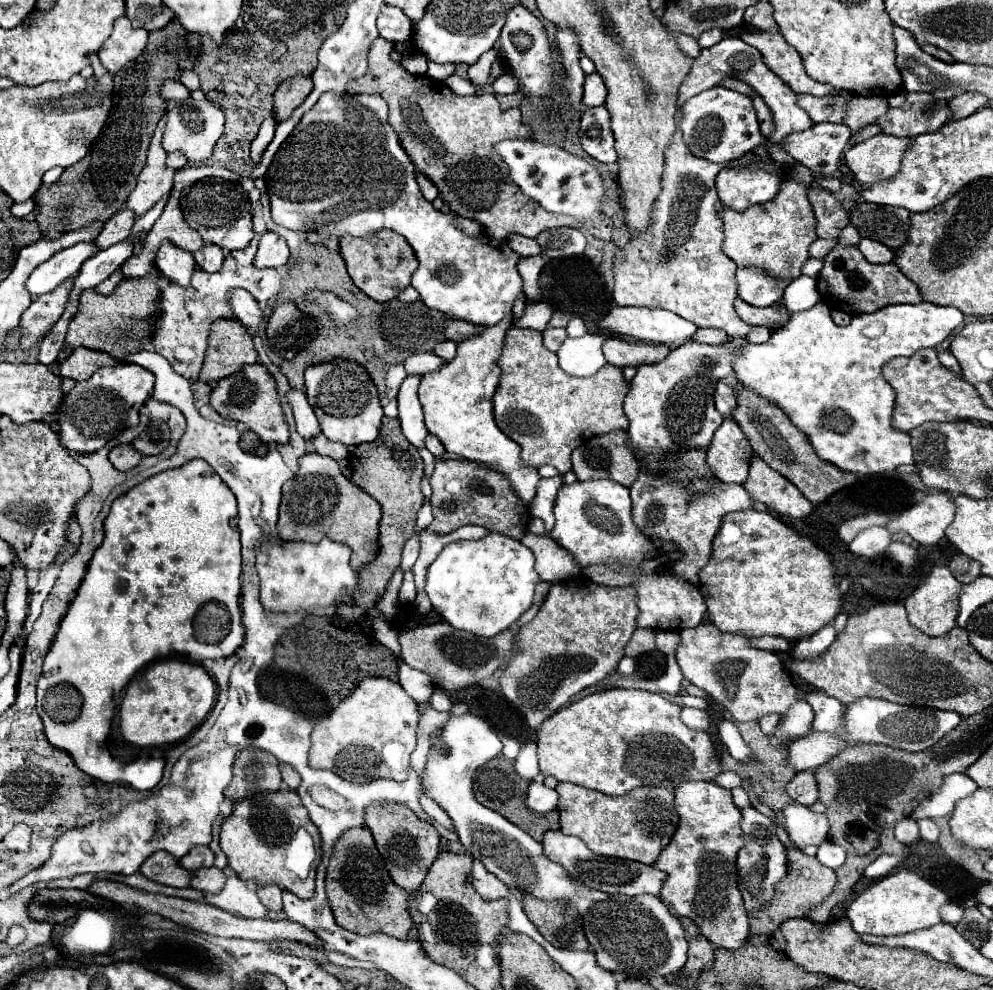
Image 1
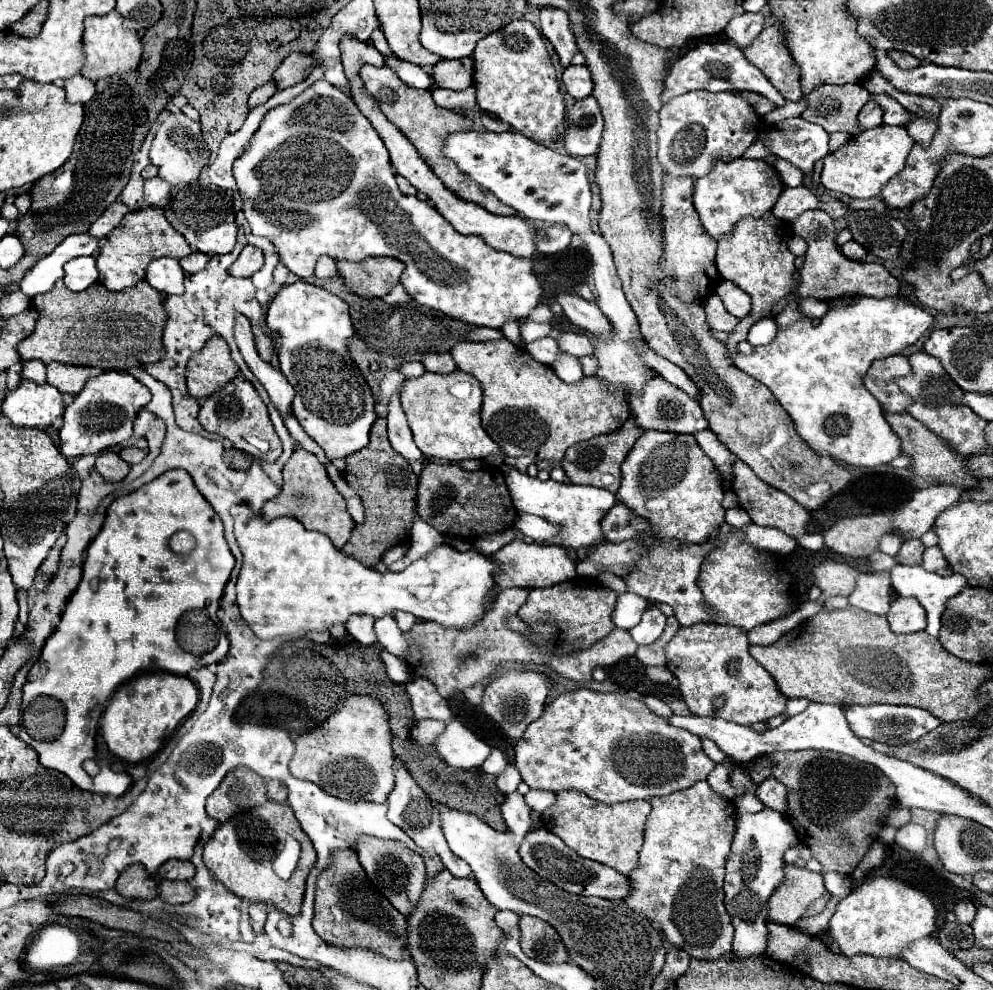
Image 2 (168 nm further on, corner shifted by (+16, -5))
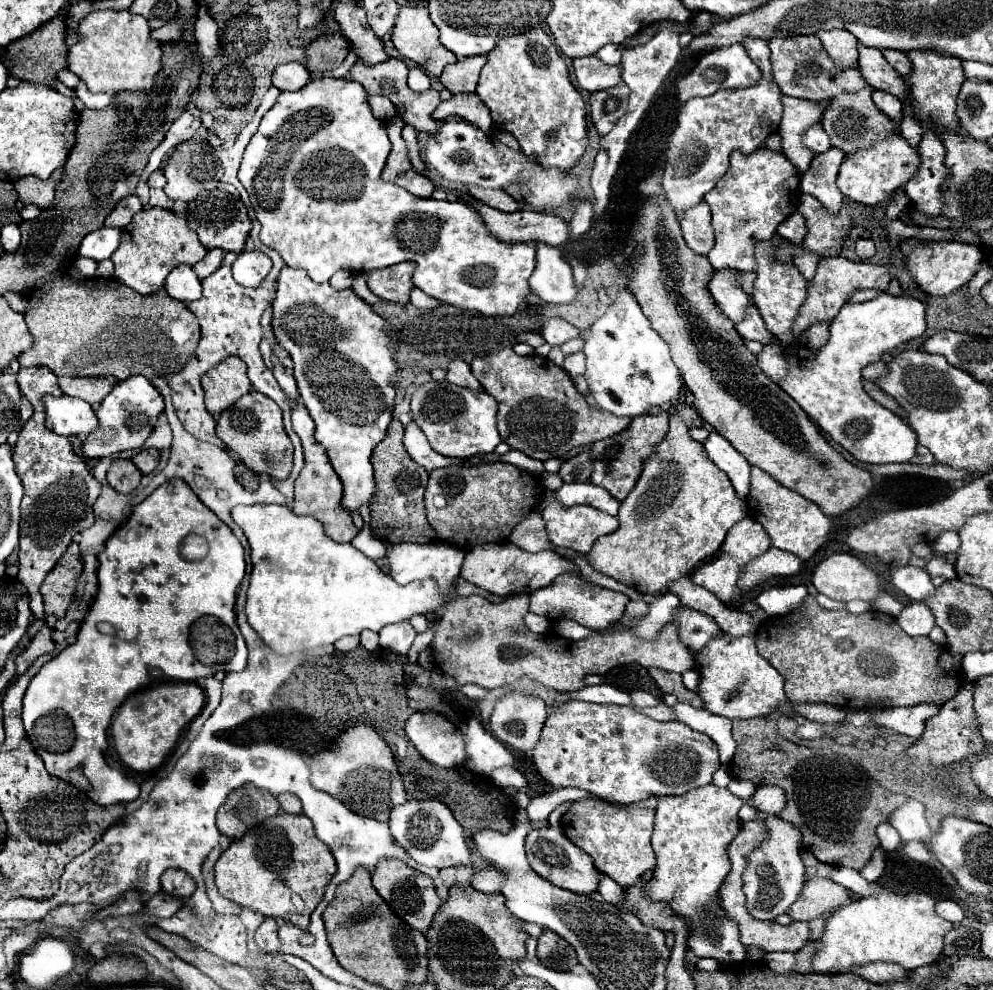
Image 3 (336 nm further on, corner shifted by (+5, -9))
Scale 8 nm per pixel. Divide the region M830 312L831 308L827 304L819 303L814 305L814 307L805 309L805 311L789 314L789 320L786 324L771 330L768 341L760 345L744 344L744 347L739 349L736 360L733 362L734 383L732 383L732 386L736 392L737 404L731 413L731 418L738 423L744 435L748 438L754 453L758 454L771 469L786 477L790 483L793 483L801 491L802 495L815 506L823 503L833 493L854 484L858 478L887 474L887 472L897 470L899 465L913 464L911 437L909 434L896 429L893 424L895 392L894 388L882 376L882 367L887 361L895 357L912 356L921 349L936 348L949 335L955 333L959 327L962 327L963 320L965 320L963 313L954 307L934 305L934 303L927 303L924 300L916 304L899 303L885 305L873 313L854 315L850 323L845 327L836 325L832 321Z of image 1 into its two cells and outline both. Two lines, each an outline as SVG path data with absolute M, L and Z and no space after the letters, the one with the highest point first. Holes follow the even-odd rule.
M924 300L916 304L885 305L873 313L854 315L845 327L836 325L830 312L831 308L823 303L797 311L789 314L786 324L771 330L765 343L744 344L733 362L734 381L783 409L797 429L808 437L818 457L842 471L862 478L887 474L902 464L913 464L911 437L893 424L895 392L882 376L882 367L895 357L912 356L921 349L936 348L963 326L965 316L954 307Z
M734 381L732 386L736 392L737 404L731 418L738 423L748 438L754 453L758 454L771 469L793 483L813 505L823 503L833 493L857 482L859 477L854 473L842 471L840 467L820 459L808 437L797 429L783 409L737 381Z

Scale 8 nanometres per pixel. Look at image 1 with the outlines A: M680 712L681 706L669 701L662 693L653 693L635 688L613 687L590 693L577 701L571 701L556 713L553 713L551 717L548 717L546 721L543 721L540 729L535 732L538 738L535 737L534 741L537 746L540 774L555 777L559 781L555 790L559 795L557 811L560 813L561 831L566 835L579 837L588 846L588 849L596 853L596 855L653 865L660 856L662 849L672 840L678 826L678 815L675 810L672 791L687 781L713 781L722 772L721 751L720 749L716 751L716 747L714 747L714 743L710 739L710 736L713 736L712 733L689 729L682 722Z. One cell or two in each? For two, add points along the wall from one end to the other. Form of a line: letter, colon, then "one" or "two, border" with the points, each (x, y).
A: two, border (559, 782), (574, 782), (610, 795), (624, 794), (645, 785), (664, 786), (671, 791)

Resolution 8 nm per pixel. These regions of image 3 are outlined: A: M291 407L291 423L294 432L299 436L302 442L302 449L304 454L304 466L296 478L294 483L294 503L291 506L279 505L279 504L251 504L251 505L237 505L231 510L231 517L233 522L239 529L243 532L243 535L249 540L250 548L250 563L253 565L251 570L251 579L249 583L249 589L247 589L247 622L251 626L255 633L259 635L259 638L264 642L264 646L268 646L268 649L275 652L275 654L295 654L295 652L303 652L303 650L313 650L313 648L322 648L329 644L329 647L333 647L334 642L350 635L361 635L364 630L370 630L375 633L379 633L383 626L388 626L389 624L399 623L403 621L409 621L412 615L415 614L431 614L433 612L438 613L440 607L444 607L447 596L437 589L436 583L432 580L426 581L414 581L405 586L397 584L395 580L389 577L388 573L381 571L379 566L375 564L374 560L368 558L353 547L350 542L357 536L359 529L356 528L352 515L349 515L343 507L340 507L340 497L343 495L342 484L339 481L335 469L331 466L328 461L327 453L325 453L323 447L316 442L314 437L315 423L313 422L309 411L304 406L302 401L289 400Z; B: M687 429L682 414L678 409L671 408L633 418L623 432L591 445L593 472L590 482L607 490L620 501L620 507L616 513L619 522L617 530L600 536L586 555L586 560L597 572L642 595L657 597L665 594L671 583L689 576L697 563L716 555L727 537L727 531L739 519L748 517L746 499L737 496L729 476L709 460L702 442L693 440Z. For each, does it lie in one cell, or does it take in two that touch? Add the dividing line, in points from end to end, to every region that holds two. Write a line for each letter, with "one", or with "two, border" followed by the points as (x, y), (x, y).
A: two, border (291, 506), (295, 513), (314, 517), (322, 526), (324, 532), (337, 542), (349, 543)
B: two, border (668, 411), (668, 429), (665, 436), (642, 464), (638, 480), (628, 494), (620, 501)

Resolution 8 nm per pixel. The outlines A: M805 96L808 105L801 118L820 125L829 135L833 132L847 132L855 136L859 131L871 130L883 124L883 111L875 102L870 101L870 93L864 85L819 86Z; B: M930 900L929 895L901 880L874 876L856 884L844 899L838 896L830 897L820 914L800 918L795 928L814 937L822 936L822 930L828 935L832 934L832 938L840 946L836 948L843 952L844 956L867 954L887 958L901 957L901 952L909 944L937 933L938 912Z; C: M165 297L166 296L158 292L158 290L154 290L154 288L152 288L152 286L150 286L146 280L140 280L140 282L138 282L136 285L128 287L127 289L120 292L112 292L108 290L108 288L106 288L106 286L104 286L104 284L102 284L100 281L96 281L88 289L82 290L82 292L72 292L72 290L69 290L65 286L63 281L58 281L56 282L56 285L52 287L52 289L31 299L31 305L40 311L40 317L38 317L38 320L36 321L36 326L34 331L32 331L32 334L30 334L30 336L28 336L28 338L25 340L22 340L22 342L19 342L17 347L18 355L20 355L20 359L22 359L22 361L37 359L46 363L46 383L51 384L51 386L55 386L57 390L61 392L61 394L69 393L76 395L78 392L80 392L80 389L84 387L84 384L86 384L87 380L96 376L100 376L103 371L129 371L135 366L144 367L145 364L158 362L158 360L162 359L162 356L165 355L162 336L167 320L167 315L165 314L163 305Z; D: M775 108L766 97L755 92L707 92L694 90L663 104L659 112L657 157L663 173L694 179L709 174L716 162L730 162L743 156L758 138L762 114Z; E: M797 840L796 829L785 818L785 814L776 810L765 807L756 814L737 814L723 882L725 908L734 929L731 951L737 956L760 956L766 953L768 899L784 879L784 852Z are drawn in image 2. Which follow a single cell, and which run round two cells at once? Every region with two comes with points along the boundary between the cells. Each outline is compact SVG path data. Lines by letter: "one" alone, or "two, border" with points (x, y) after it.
A: two, border (869, 101), (857, 114), (856, 125), (859, 130)
B: two, border (842, 900), (832, 912), (827, 932)
C: two, border (47, 365), (51, 361), (60, 361), (68, 364), (96, 366), (102, 371)
D: two, border (738, 94), (750, 104), (761, 114)
E: one

